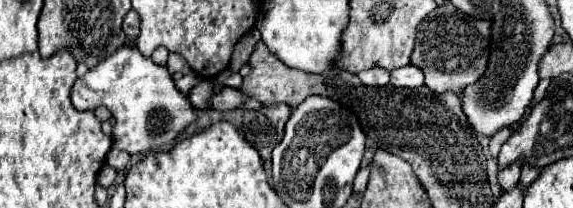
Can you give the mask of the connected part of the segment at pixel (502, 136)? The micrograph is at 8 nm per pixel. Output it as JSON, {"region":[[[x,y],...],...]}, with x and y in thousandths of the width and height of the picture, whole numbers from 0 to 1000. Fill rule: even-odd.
{"region":[[[880,615],[880,625],[873,625],[859,673],[855,673],[855,740],[866,760],[869,750],[869,731],[873,731],[873,702],[883,683],[890,663],[890,625],[887,615]]]}

